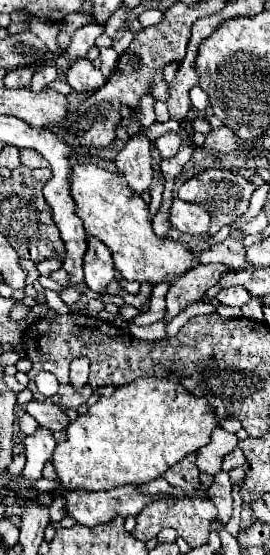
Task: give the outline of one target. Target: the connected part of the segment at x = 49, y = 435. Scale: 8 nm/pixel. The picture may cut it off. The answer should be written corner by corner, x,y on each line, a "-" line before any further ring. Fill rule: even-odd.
39,426
35,434
25,436
25,456
27,456
27,464
23,470
23,476
27,482
35,482
41,478
41,470
45,466
45,462
53,456
55,450
55,438
53,432

